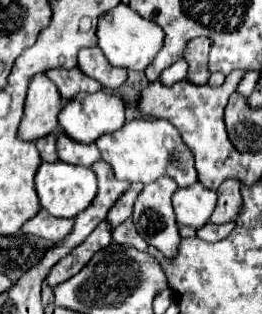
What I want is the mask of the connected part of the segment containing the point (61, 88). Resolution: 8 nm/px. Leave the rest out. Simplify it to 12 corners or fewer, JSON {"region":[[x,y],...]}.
{"region":[[80,68],[50,70],[58,92],[68,102],[76,94],[98,92],[102,86]]}

